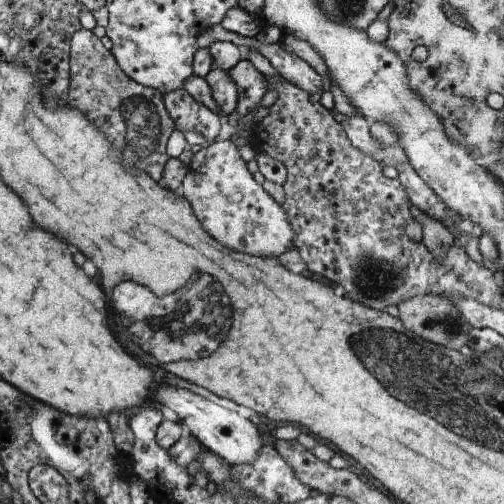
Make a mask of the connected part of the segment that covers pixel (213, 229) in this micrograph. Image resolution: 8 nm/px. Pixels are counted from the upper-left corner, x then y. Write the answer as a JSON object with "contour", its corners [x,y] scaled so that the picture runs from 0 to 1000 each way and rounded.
{"contour":[[[435,274],[389,306],[365,351],[361,381],[377,405],[385,405],[385,421],[405,440],[409,456],[433,468],[433,480],[456,496],[552,512],[585,492],[585,460],[560,405],[500,353],[488,321],[454,278]]]}

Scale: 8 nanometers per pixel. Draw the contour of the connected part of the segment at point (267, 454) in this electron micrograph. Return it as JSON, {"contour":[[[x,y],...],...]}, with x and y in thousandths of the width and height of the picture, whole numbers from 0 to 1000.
{"contour":[[[542,881],[518,889],[510,911],[500,921],[458,925],[458,950],[478,960],[482,970],[538,998],[589,998],[615,986],[613,964],[607,964],[585,940],[565,907]]]}

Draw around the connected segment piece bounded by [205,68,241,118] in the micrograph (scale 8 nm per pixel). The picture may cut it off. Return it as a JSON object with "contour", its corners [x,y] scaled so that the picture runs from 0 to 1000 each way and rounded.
{"contour":[[[423,135],[407,157],[417,169],[425,198],[431,202],[435,222],[448,232],[470,214],[478,187],[470,167],[456,155],[454,141]]]}

